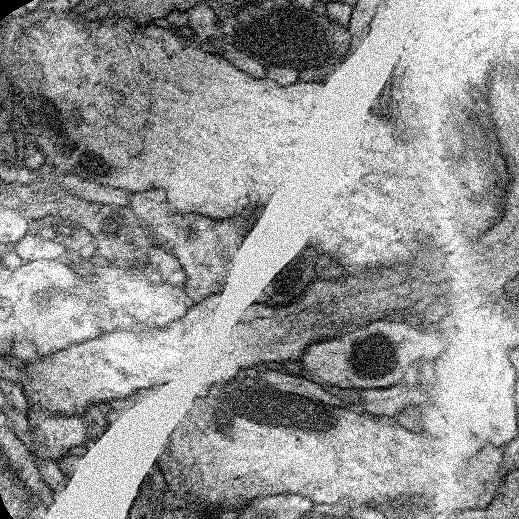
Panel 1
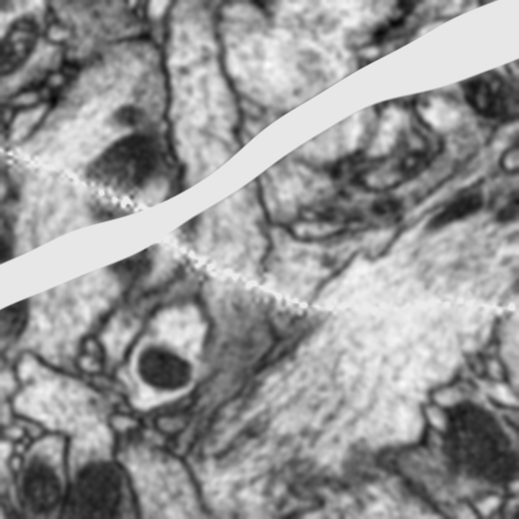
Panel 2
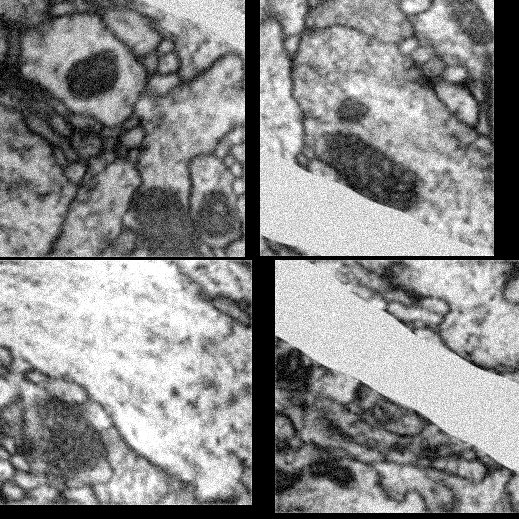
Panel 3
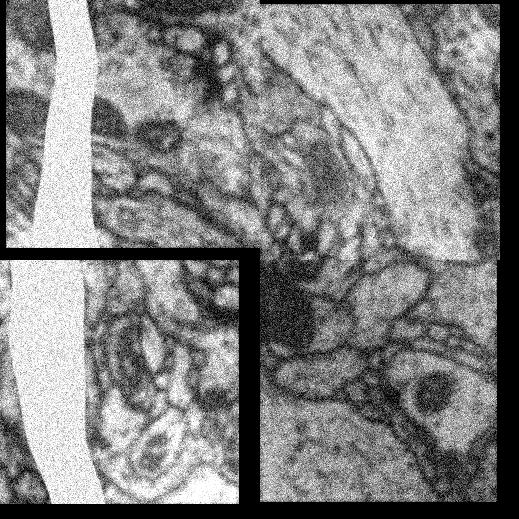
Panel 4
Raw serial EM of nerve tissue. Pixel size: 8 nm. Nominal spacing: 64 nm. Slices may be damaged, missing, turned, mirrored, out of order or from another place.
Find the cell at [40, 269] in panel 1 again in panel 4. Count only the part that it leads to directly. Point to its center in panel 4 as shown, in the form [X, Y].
[233, 372]

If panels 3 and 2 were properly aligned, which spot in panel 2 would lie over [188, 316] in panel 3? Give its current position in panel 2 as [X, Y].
[330, 333]

